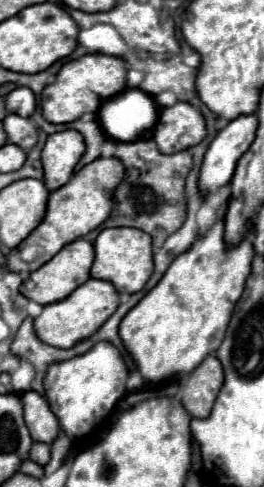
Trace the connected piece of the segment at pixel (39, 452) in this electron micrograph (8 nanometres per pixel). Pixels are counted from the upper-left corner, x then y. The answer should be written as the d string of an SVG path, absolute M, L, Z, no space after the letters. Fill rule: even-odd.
M34 443L30 449L30 459L34 463L38 463L40 467L44 467L50 461L50 445L46 443Z

